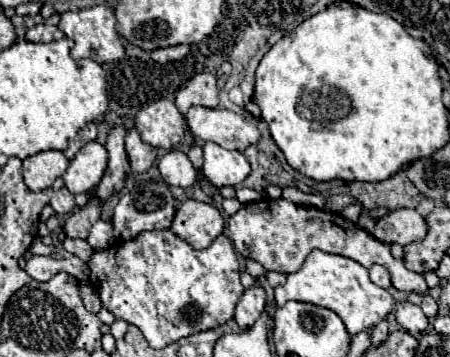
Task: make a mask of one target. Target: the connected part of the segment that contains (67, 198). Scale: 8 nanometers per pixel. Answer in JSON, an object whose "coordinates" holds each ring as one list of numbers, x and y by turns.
{"coordinates":[[62,188,58,192,54,192,54,198,50,202,50,206,54,208,56,214,70,214,74,210,74,194,68,188]]}

